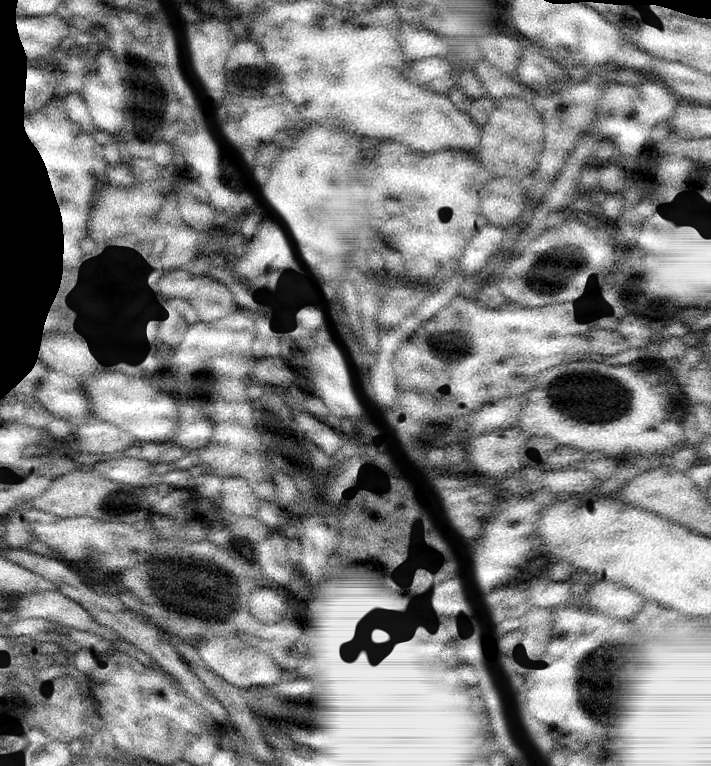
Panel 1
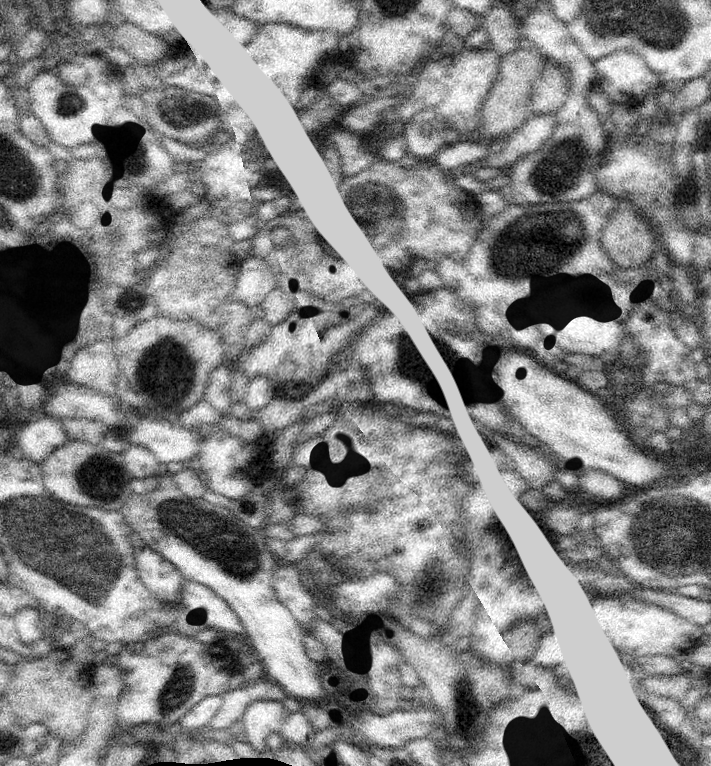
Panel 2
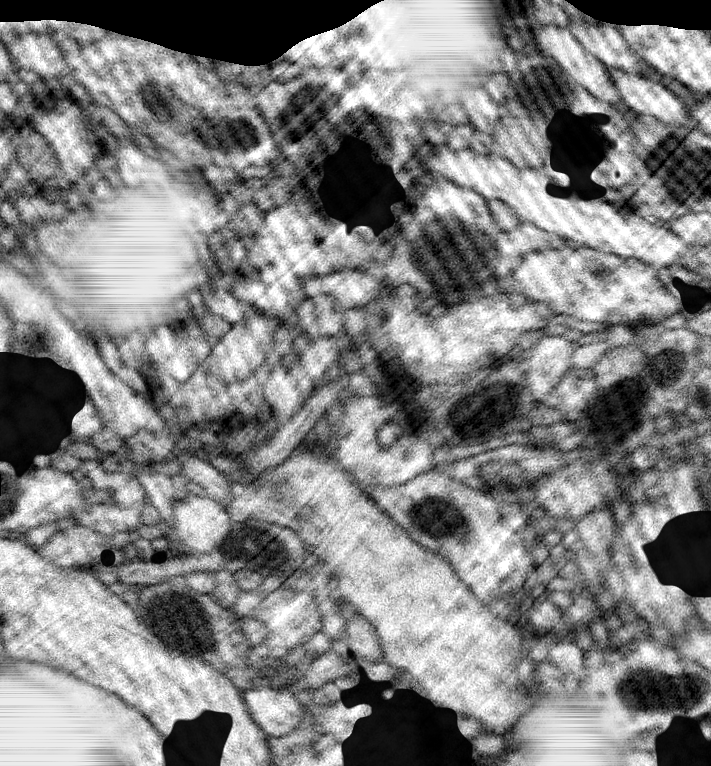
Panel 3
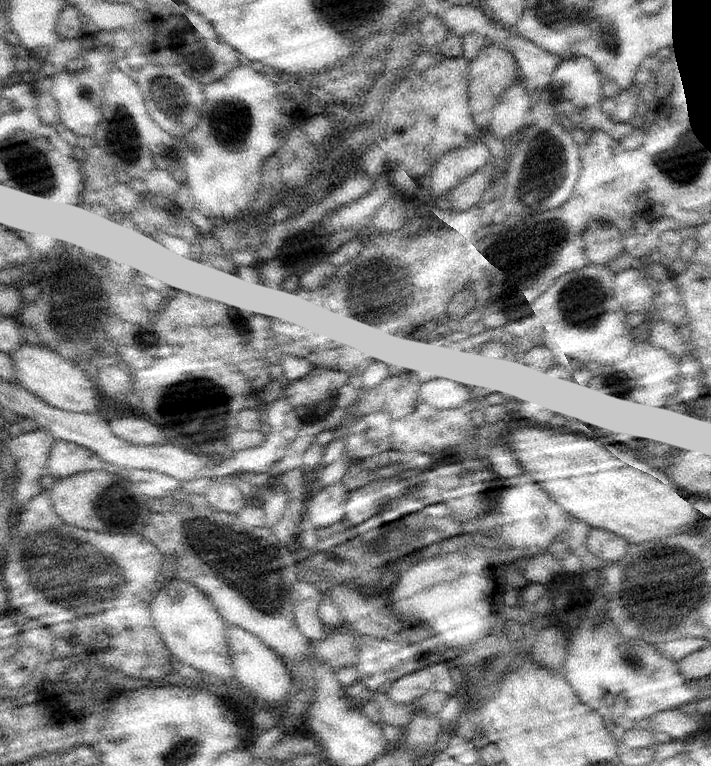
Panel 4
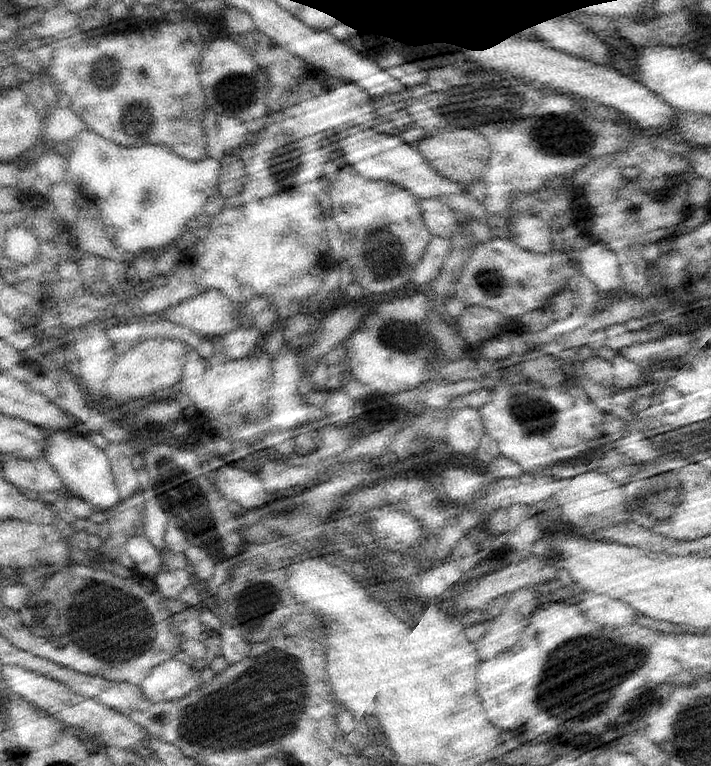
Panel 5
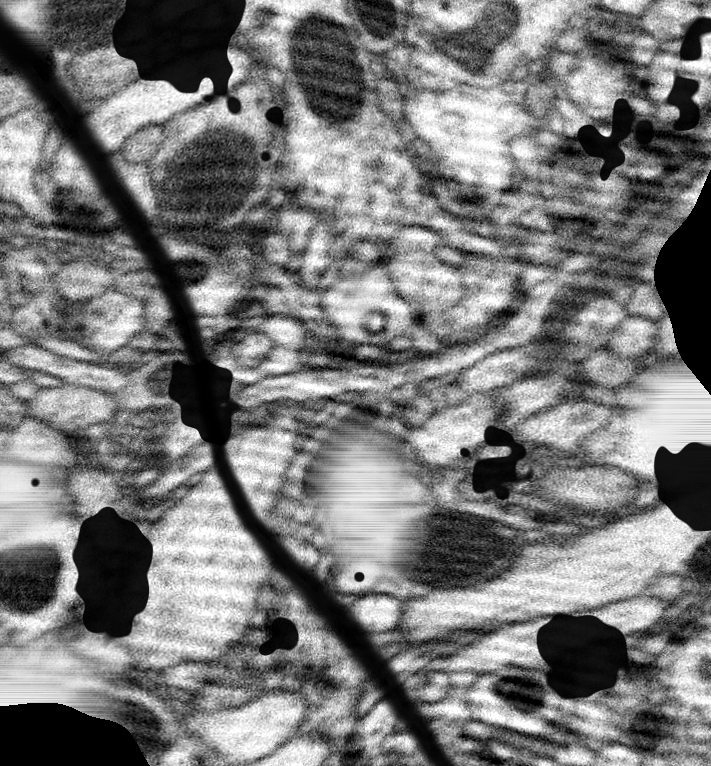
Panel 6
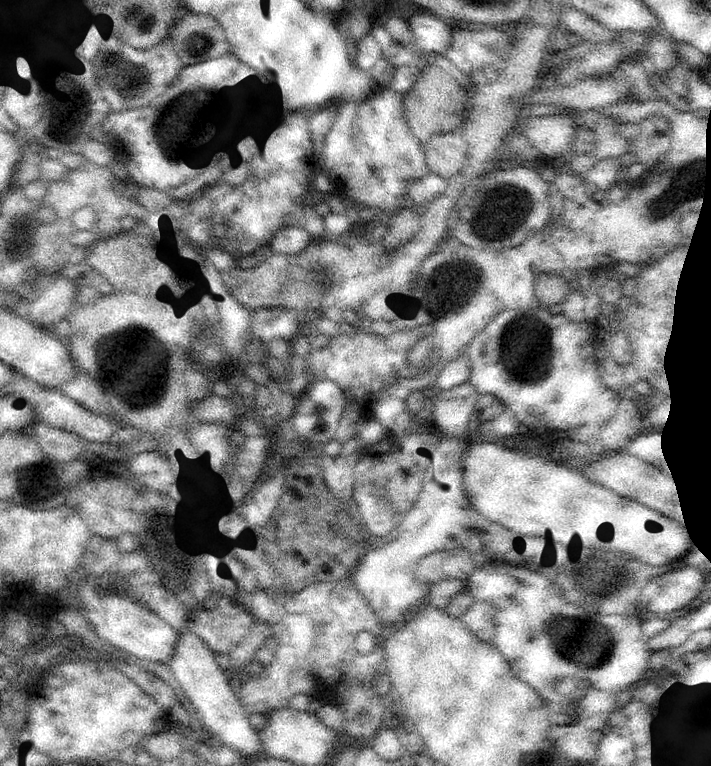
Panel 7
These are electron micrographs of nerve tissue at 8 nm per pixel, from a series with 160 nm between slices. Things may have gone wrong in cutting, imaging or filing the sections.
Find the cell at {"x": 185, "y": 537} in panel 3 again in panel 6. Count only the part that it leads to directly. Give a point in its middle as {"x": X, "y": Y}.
{"x": 449, "y": 434}

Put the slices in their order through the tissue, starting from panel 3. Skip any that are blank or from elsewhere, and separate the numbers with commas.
3, 6, 5, 1, 7, 4, 2

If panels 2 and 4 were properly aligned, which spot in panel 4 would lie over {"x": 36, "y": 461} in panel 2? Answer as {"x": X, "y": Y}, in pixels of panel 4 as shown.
{"x": 56, "y": 485}

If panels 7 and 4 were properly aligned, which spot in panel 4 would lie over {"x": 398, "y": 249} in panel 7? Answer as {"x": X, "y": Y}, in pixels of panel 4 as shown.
{"x": 464, "y": 252}

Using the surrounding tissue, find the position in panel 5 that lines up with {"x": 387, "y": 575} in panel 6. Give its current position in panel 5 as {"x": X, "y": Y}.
{"x": 160, "y": 646}

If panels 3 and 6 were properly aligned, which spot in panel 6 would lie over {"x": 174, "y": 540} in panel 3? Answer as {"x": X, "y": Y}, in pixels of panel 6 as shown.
{"x": 453, "y": 469}

